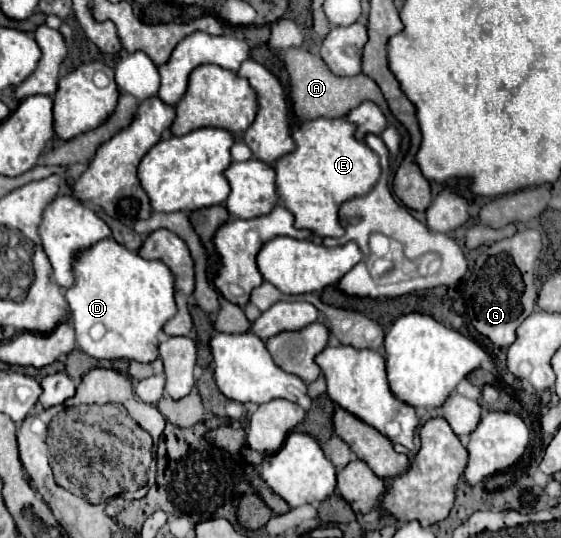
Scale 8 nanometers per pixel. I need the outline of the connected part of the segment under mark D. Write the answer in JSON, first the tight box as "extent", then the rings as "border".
{"extent":[65,237,177,363],"border":[[[113,237],[75,255],[75,283],[65,289],[65,299],[75,327],[77,345],[95,359],[133,359],[151,363],[159,357],[157,335],[177,313],[175,277],[163,261],[143,259]]]}

